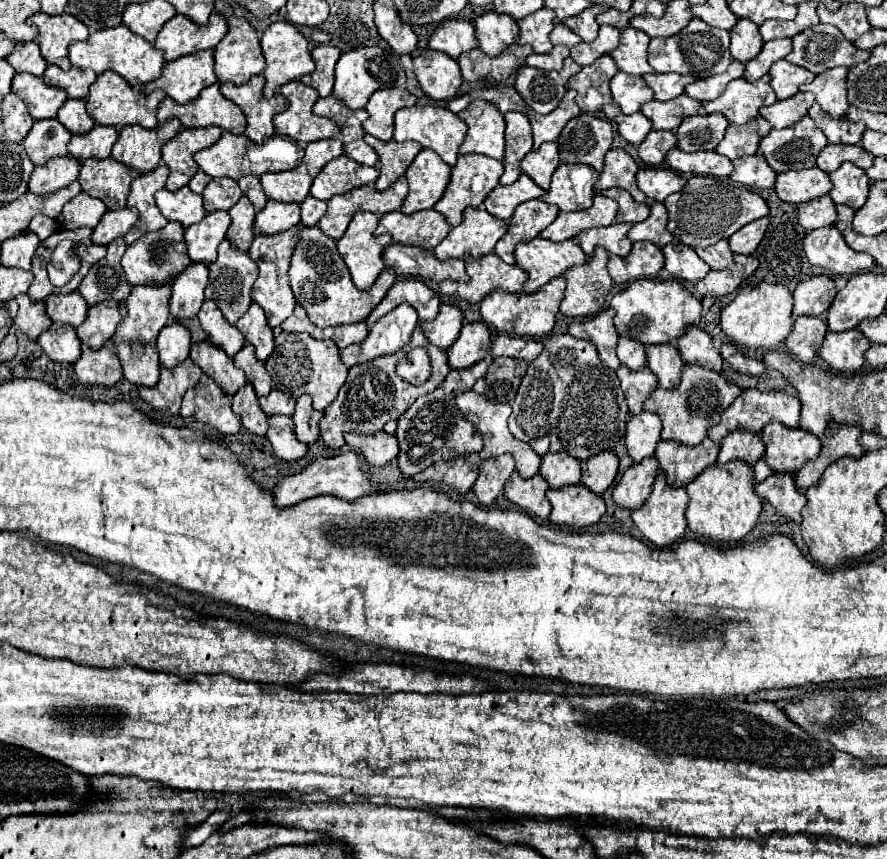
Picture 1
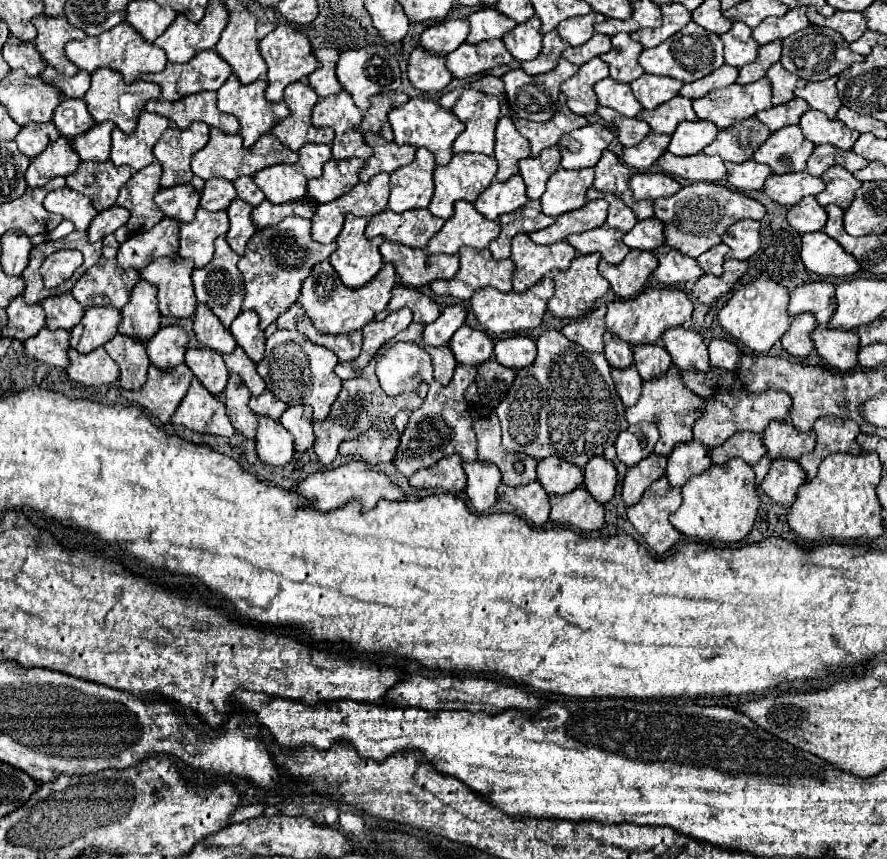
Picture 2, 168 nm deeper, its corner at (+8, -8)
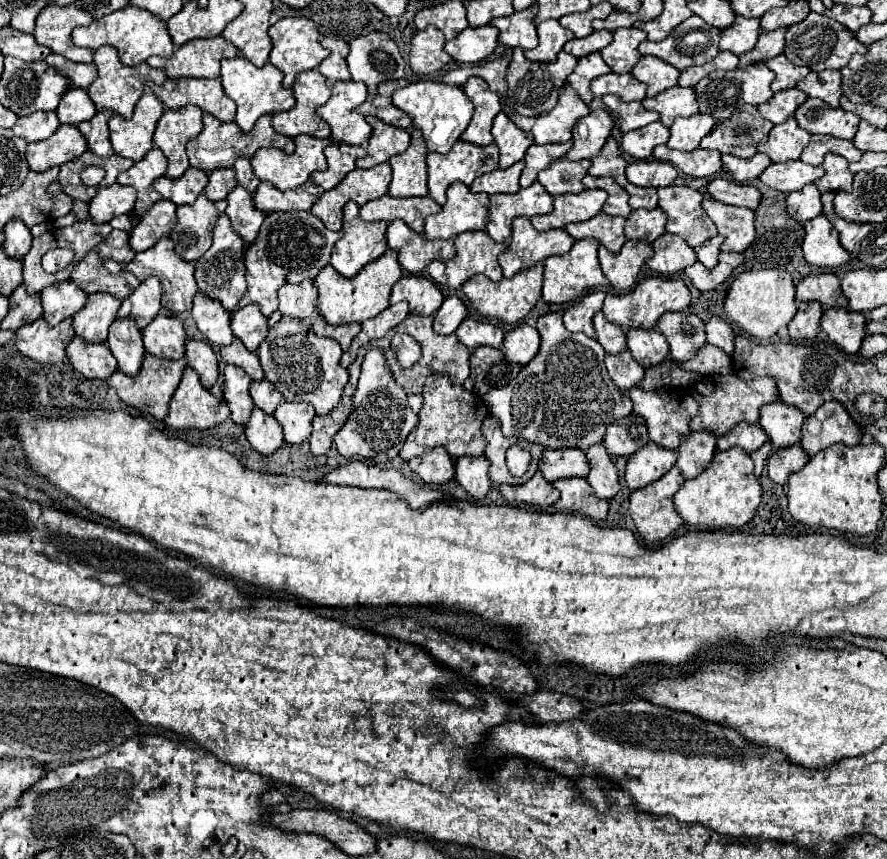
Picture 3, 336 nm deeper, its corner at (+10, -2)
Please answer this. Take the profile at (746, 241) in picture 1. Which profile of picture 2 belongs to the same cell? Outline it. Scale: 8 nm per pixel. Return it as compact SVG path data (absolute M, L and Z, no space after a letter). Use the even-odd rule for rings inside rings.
M739 220L727 228L721 240L729 246L727 258L747 260L759 250L759 222L755 220Z

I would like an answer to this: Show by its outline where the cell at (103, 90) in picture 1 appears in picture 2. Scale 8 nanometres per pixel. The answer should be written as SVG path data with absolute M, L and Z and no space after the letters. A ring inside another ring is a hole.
M101 68L101 70L95 70L91 74L91 88L83 96L83 100L87 104L89 114L93 116L93 120L97 124L109 120L109 122L115 122L115 126L121 128L123 132L131 134L137 128L138 118L144 110L147 100L157 100L159 96L161 96L161 90L153 82L141 82L141 80L137 80L133 84L125 84L123 78L121 78L121 74L115 74L109 68Z

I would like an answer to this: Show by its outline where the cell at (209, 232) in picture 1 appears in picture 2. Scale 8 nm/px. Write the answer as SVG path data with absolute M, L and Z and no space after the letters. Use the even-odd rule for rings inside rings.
M203 208L197 210L195 220L189 224L181 224L179 232L179 256L191 258L195 268L203 268L213 258L215 240L229 230L227 212L207 212Z

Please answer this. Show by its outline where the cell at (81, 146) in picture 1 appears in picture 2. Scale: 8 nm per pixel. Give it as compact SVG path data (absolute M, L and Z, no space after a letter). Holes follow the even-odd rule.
M113 122L95 124L91 130L87 130L87 134L73 138L71 146L81 160L107 162L111 152L111 130L113 130Z

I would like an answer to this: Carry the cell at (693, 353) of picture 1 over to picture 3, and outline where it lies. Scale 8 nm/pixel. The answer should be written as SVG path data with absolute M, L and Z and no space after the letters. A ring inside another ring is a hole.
M667 312L659 318L657 330L667 338L673 360L691 360L705 344L705 322L689 312Z

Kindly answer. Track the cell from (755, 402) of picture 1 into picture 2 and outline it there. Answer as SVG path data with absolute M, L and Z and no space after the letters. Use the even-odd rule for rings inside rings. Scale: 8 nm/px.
M721 390L715 398L705 402L703 416L693 426L693 438L701 442L705 448L717 448L735 432L755 432L761 434L765 426L773 420L787 420L791 410L791 396L787 392L759 392L759 394L745 394L745 390Z

